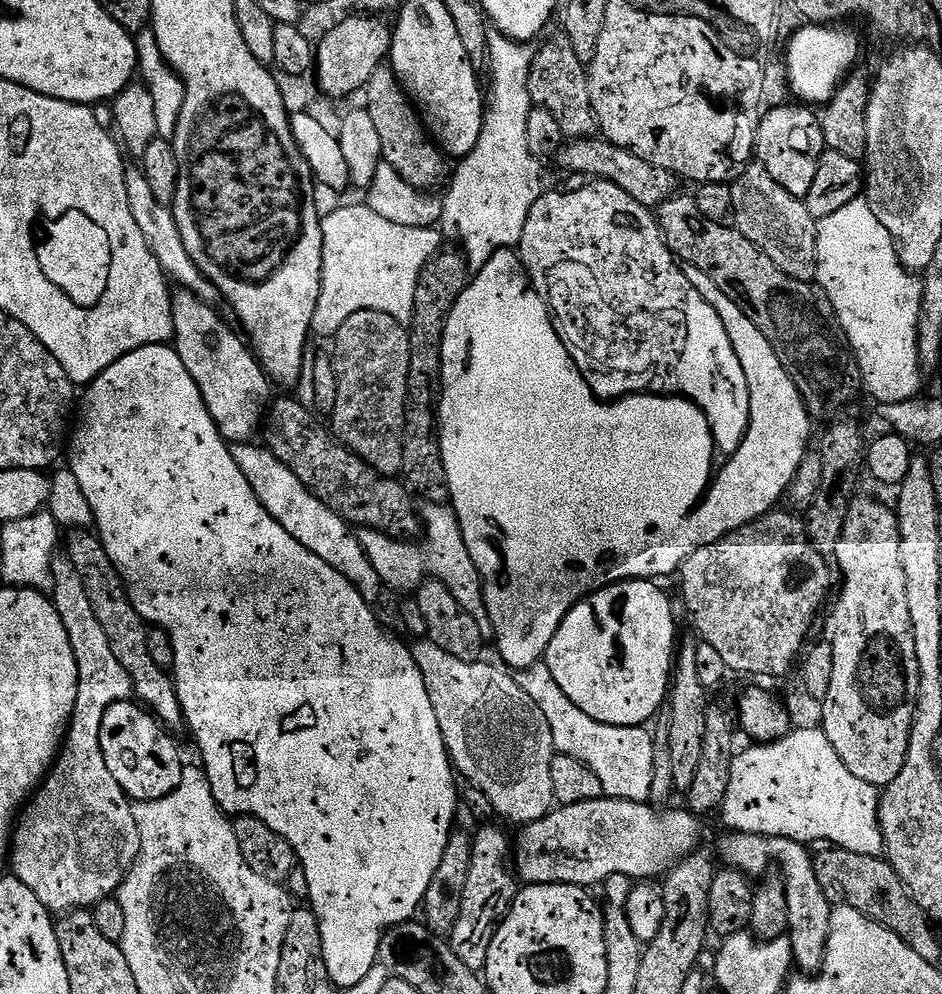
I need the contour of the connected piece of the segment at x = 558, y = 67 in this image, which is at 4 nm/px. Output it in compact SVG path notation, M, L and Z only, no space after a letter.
M556 34L553 40L548 40L540 49L535 49L528 89L535 107L550 110L554 118L558 118L558 126L562 126L562 134L566 138L588 138L597 131L596 116L592 112L590 102L588 68L582 62L578 62L574 46L570 46L564 35Z

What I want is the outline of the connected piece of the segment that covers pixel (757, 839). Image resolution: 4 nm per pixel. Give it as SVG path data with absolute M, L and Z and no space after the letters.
M734 831L724 835L728 836L721 838L718 852L727 867L737 868L739 872L744 872L750 878L760 878L769 871L768 864L780 864L779 871L784 877L786 886L786 904L790 910L786 936L792 942L795 967L804 974L819 972L826 954L826 942L830 938L830 922L834 905L822 892L813 853L805 845L781 836L759 836Z

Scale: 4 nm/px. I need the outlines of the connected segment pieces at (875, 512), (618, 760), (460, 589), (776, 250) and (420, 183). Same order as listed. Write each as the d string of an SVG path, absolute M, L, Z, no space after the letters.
M864 494L857 495L852 501L850 510L846 514L846 526L842 526L842 538L838 542L834 553L834 559L840 563L840 572L844 575L844 589L840 592L840 601L836 604L836 609L832 612L832 637L830 643L834 650L834 678L830 678L830 694L823 700L824 704L824 724L823 729L826 738L838 750L838 758L846 762L846 770L862 782L870 782L878 789L885 789L894 778L898 778L898 770L908 757L908 743L910 742L912 723L916 714L916 698L920 687L919 656L915 650L915 636L912 633L911 604L910 598L906 596L906 570L902 570L902 542L900 541L900 527L895 511L888 508L880 500L871 500Z
M541 662L515 673L516 681L538 702L542 714L546 714L546 722L550 722L550 730L554 734L554 746L561 756L578 758L578 762L586 762L594 774L602 781L605 797L614 800L629 800L645 803L650 794L650 782L654 779L654 746L653 733L647 727L627 728L626 726L610 726L590 718L590 714L582 714L566 694L562 694L562 686L554 682L548 665Z
M425 503L422 508L422 520L424 525L419 542L398 540L385 532L360 528L360 544L366 550L366 558L370 558L370 566L378 570L378 578L383 582L385 589L408 592L404 594L415 593L429 578L441 580L458 598L460 605L472 615L474 622L478 622L484 637L491 637L492 627L484 601L484 587L474 566L474 558L470 558L470 550L466 550L466 538L462 538L462 526L458 522L456 512L447 503Z
M749 163L747 170L732 184L735 227L750 242L754 242L790 278L798 278L807 284L813 283L818 270L818 221L810 214L807 203L801 197L790 194L770 178L760 163Z
M382 66L374 70L374 74L370 74L370 82L366 89L367 96L366 110L374 118L378 138L382 141L383 163L394 166L400 177L415 188L436 190L440 183L443 185L446 180L446 172L444 176L446 157L440 151L440 145L428 135L416 105L408 99L407 92L401 86L391 66Z

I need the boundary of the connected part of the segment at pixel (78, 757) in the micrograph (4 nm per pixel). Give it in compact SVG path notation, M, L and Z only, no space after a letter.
M57 555L52 562L50 599L58 610L58 618L62 618L62 626L66 626L70 646L74 650L74 662L78 662L78 702L74 702L74 714L68 723L68 735L64 737L56 763L44 777L38 791L31 797L30 803L23 809L15 825L10 872L26 886L30 886L34 894L38 894L38 902L42 902L42 906L46 906L49 912L67 914L91 909L93 904L102 902L107 896L116 896L129 870L140 859L136 809L133 801L129 800L122 790L122 786L114 782L114 774L110 774L106 758L102 754L100 737L102 718L108 707L114 702L133 699L134 693L130 674L122 670L122 662L114 658L114 650L110 650L108 636L90 606L86 586L78 570L74 570L74 566L68 561L67 555Z

